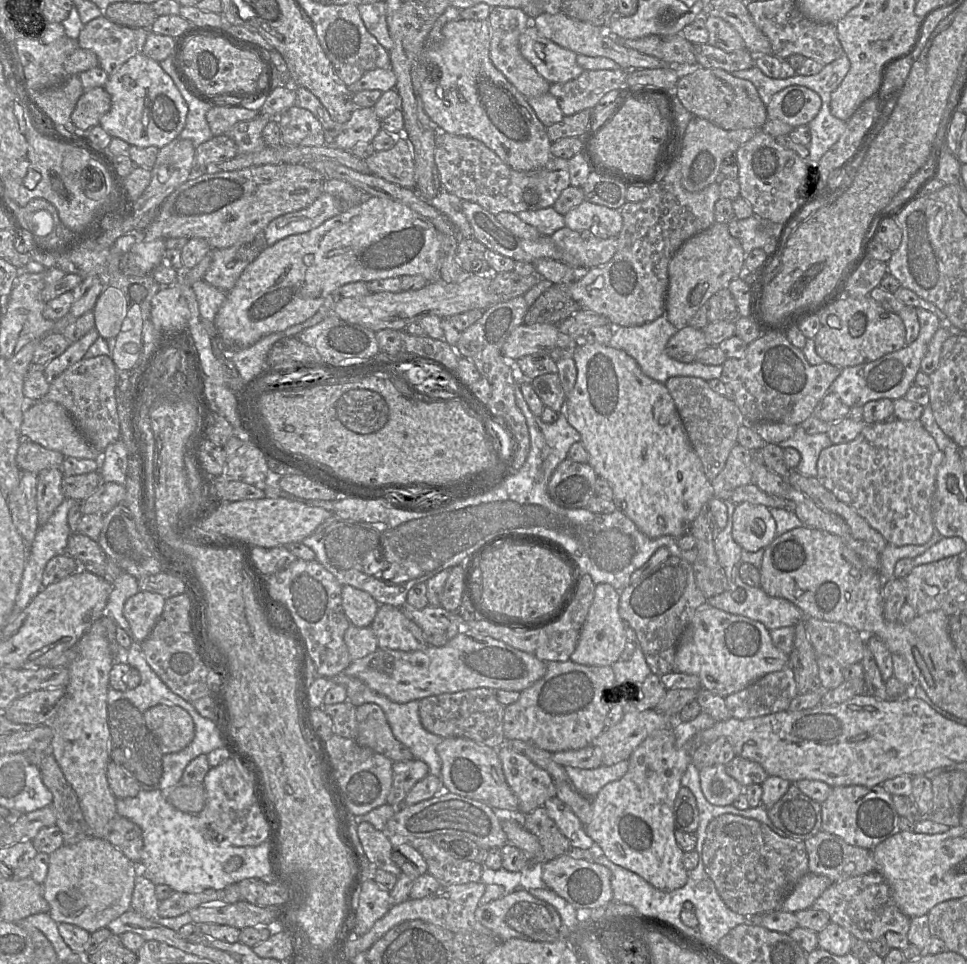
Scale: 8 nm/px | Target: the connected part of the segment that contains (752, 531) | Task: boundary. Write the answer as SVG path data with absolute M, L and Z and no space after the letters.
M744 501L736 505L732 519L732 537L746 551L764 549L776 538L776 521L767 506Z

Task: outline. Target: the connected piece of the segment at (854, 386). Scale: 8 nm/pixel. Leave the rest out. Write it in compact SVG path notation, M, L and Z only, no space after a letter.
M917 308L916 314L920 323L920 332L913 343L875 361L843 368L830 386L829 392L836 394L849 408L863 407L867 402L879 399L897 400L903 398L920 371L921 362L927 353L932 337L943 325L935 314L925 309Z

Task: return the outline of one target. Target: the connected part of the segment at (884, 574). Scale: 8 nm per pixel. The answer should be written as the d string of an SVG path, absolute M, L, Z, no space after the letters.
M935 529L931 539L922 545L905 545L894 546L887 544L885 549L880 553L881 556L881 568L879 574L883 581L894 579L894 568L898 560L903 558L911 558L923 554L930 547L939 542L943 536Z

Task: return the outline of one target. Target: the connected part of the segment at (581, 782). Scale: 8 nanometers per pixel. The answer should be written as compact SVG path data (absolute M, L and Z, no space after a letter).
M624 760L611 766L601 765L594 769L564 767L572 787L583 796L592 799L608 783L622 778L629 767Z

